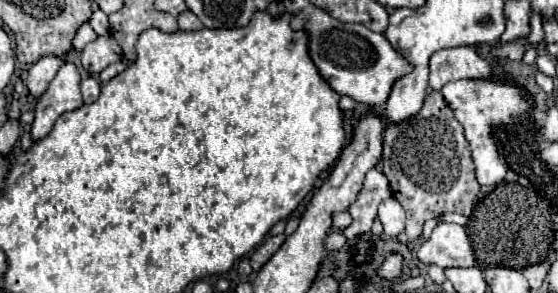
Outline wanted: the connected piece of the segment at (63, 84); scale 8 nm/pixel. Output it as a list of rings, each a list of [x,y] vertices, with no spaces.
[[[64,62],[56,78],[50,82],[48,90],[36,102],[36,118],[32,124],[32,140],[44,138],[54,122],[70,110],[82,106],[80,94],[80,72],[74,62]]]

